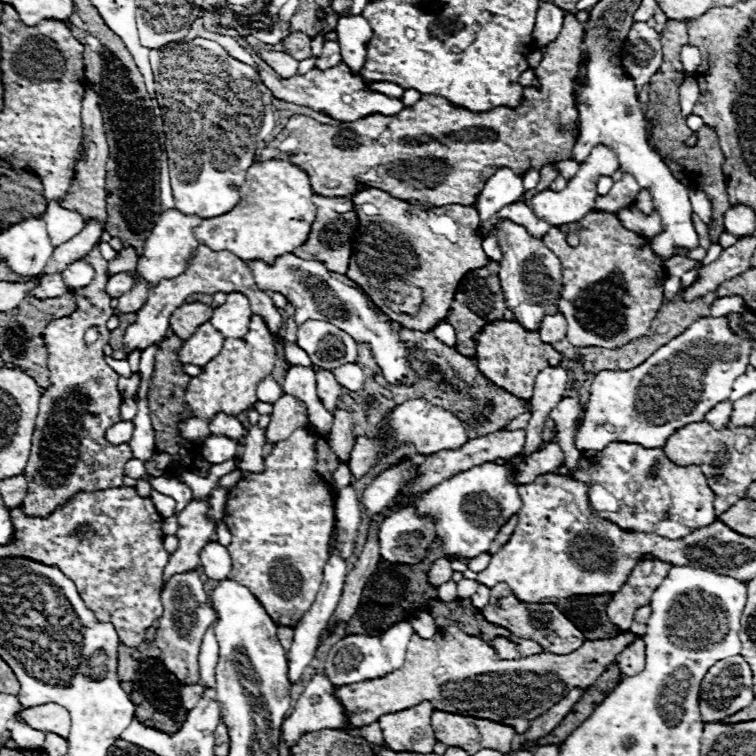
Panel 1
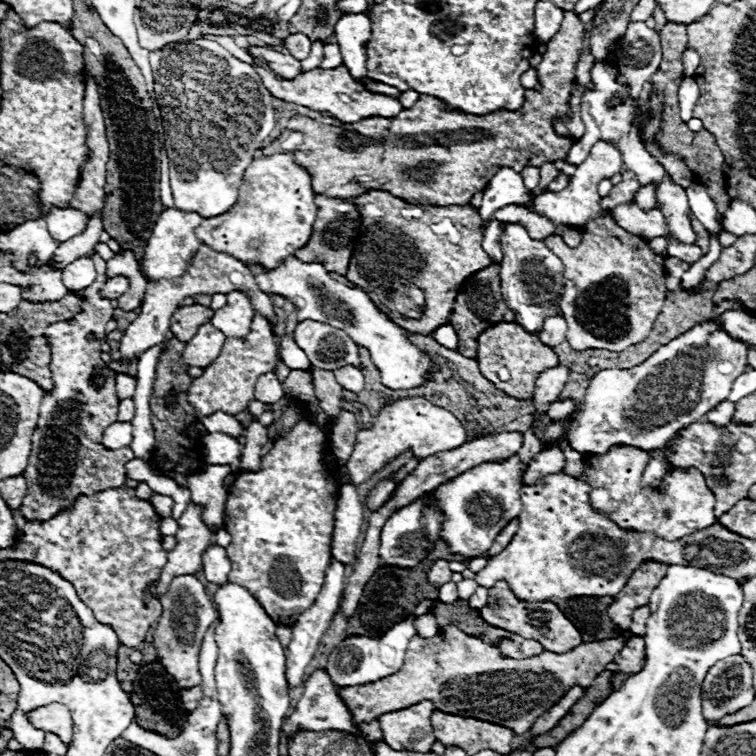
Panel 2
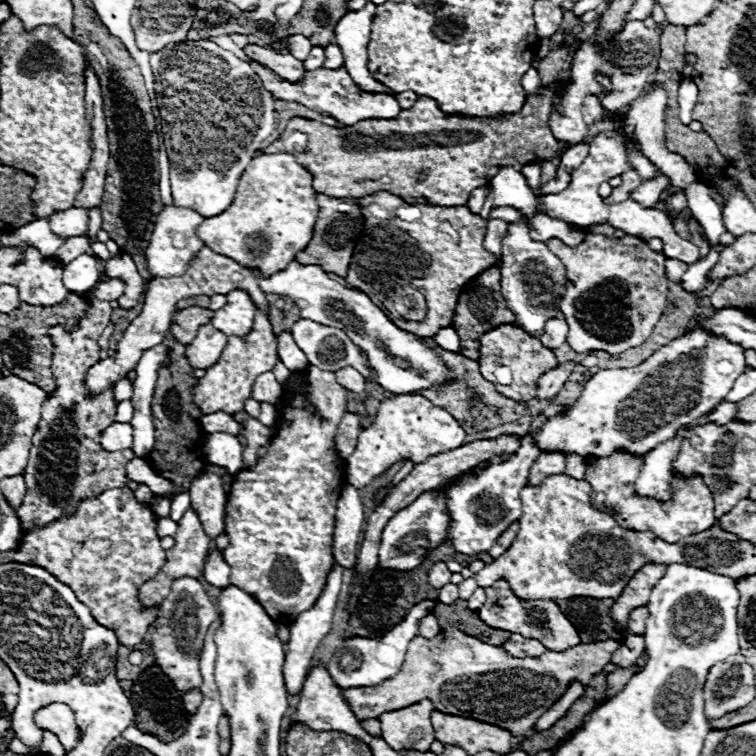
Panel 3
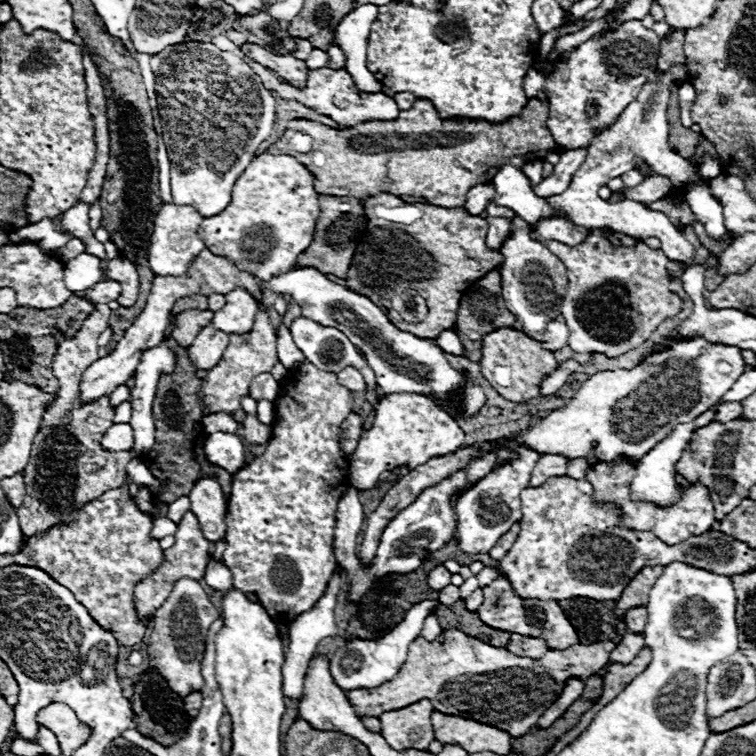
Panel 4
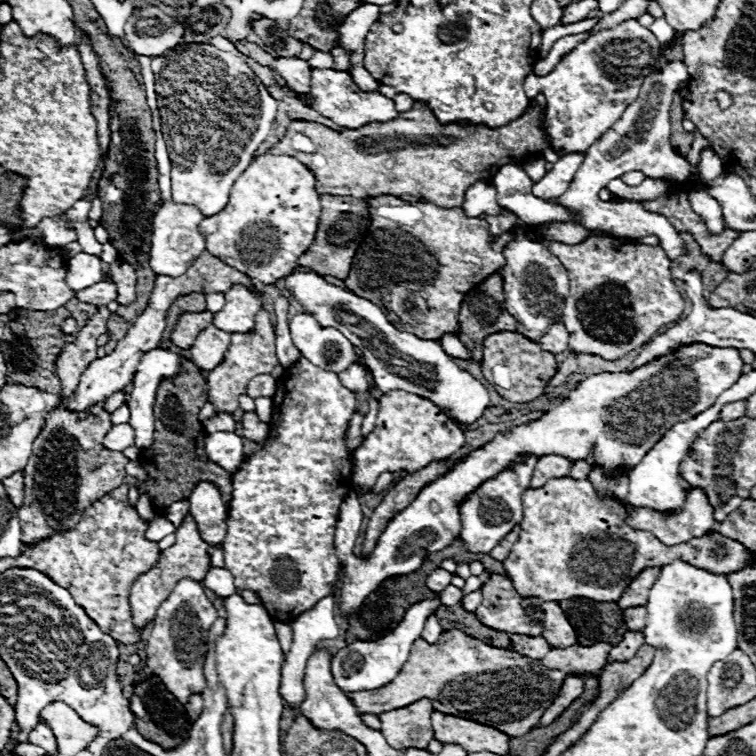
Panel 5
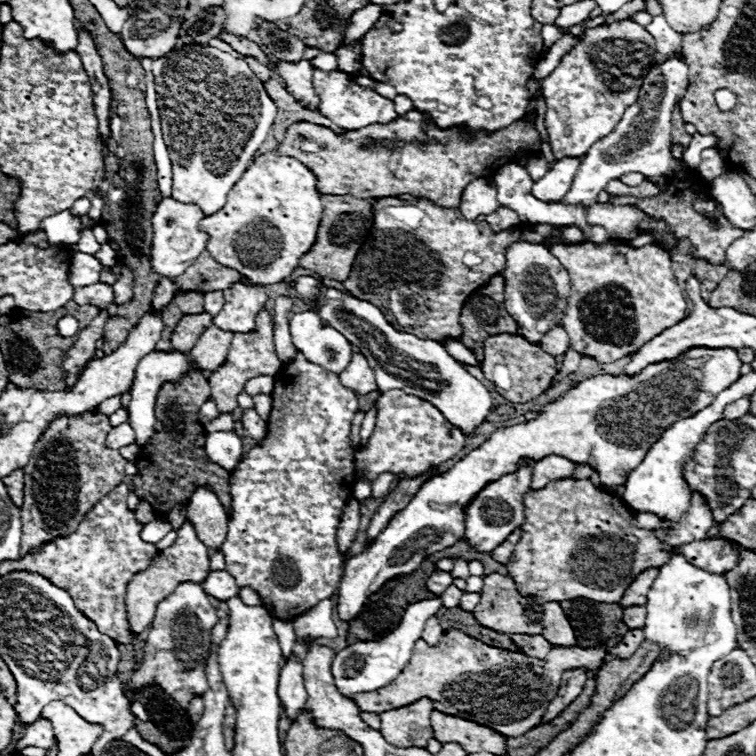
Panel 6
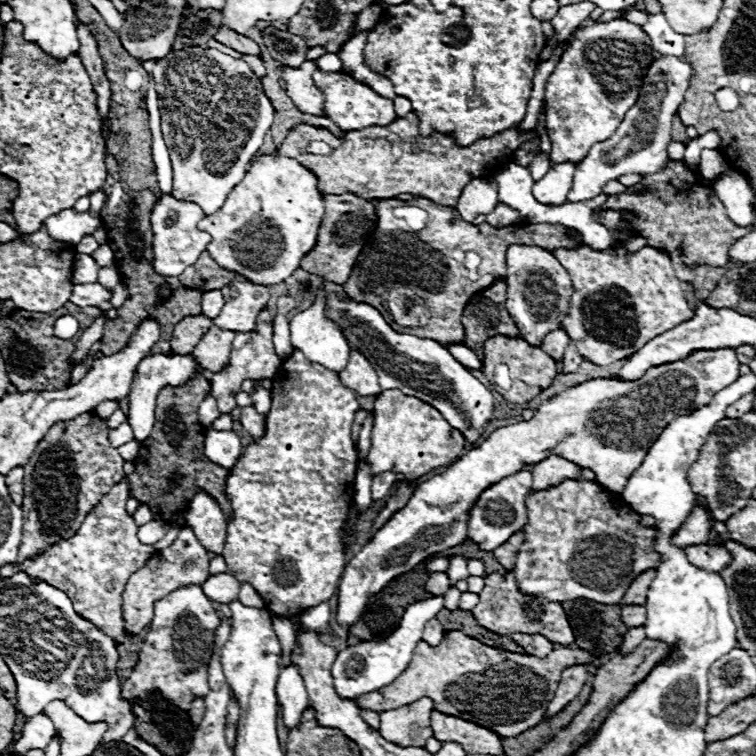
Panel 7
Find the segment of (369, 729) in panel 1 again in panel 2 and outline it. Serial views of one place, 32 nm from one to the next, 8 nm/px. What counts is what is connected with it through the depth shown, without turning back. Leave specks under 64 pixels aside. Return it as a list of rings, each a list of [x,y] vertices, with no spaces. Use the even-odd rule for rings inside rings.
[[[378,720],[370,722],[370,724],[360,724],[360,730],[362,730],[362,734],[366,736],[368,742],[380,742],[382,740],[382,730],[380,730]]]

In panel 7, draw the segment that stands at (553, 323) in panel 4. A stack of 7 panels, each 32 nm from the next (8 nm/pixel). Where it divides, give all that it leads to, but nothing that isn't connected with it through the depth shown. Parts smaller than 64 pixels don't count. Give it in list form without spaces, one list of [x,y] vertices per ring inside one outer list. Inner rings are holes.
[[[558,328],[558,330],[552,330],[550,334],[544,336],[540,348],[542,348],[548,356],[554,356],[554,360],[560,360],[560,358],[564,356],[564,350],[566,350],[568,342],[570,342],[568,334],[566,334],[562,328]]]

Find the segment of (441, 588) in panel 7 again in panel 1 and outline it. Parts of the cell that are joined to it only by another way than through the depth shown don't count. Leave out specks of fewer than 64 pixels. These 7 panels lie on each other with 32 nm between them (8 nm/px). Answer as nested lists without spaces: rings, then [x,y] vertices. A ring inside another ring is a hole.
[[[438,558],[428,570],[428,580],[432,586],[440,586],[440,584],[448,582],[450,576],[452,576],[452,568],[446,558]]]

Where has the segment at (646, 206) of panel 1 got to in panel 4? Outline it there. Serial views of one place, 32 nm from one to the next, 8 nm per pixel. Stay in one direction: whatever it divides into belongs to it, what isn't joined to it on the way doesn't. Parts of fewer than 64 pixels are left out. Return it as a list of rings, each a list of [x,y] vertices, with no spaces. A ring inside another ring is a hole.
[[[652,176],[652,178],[646,178],[640,186],[626,190],[626,196],[630,200],[636,200],[636,202],[648,206],[648,204],[660,200],[664,194],[668,194],[670,188],[672,188],[672,184],[666,176]]]

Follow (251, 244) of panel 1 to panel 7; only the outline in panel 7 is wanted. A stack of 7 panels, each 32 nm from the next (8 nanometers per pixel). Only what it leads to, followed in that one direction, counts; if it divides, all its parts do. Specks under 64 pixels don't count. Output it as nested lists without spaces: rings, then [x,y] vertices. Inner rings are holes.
[[[264,154],[232,188],[226,204],[200,220],[200,228],[210,234],[208,252],[222,268],[232,268],[254,284],[270,286],[292,276],[302,256],[314,248],[322,216],[324,206],[316,176],[294,158]]]

